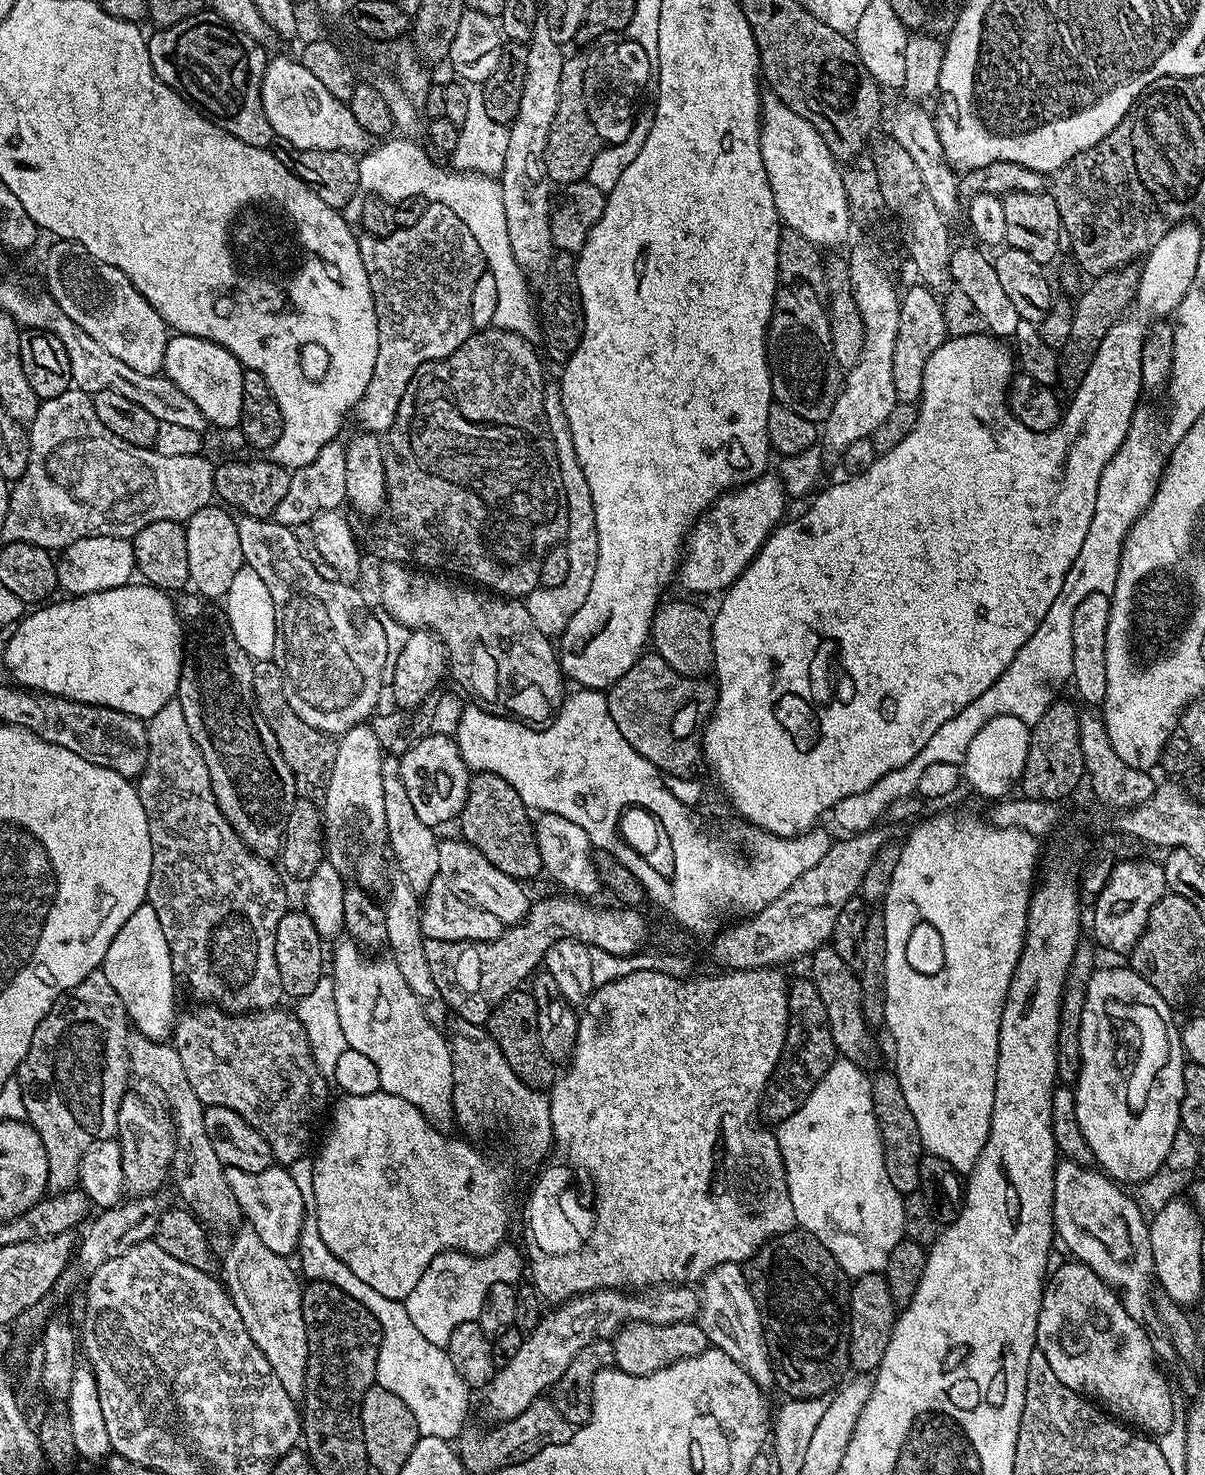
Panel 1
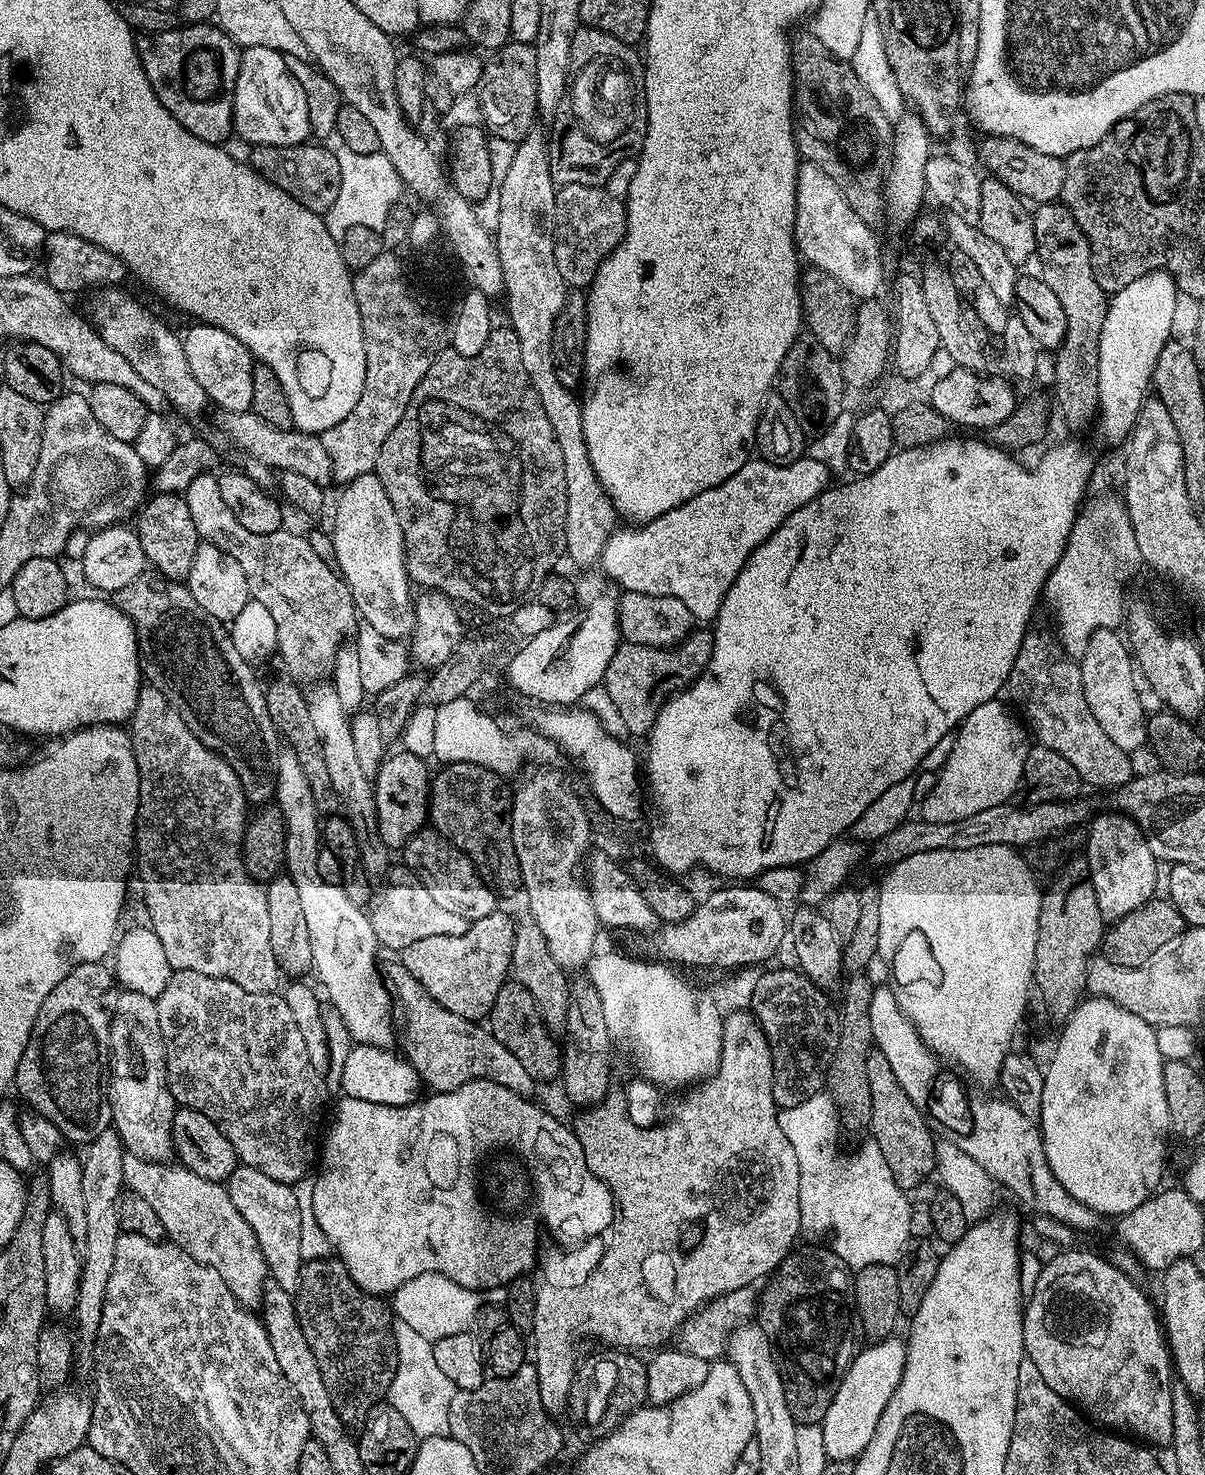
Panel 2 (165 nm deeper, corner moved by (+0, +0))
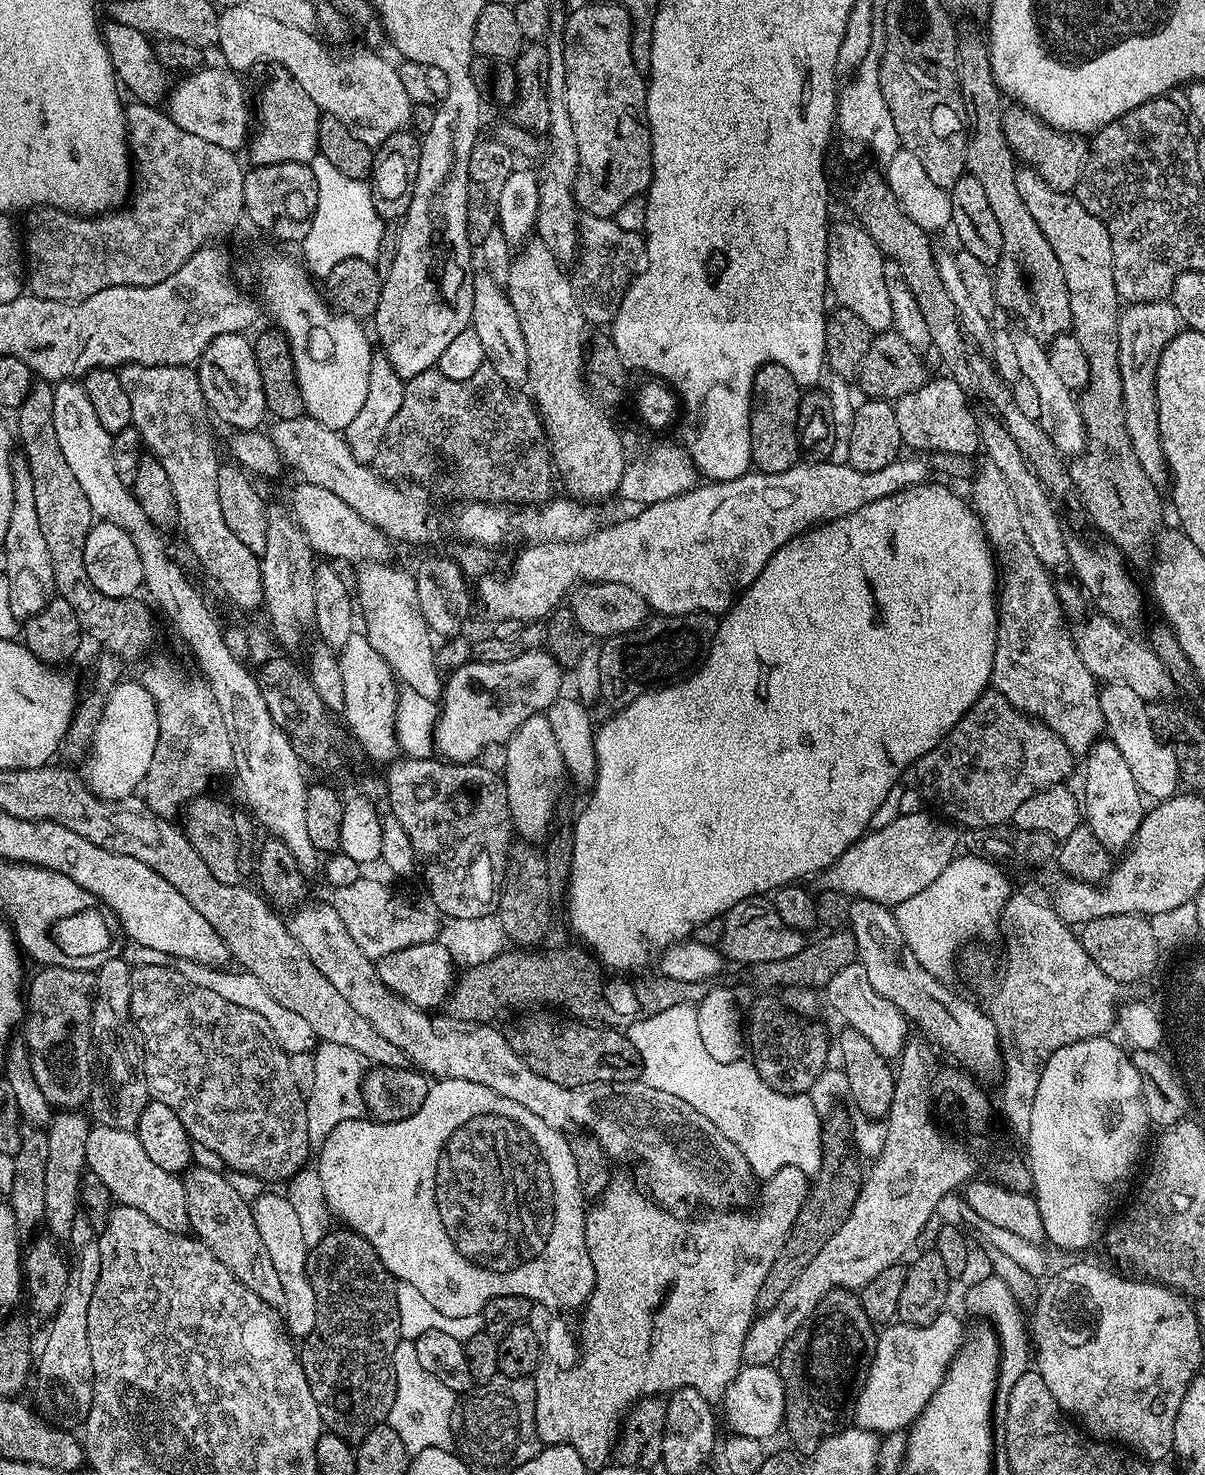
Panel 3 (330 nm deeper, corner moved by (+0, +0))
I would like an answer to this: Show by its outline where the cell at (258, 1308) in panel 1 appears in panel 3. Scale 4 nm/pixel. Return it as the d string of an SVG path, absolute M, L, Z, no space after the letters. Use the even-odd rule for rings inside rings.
M100 1124L89 1127L86 1138L86 1162L88 1163L87 1171L102 1178L102 1186L106 1186L106 1190L117 1205L125 1204L134 1210L142 1210L142 1214L146 1214L150 1222L158 1222L162 1230L184 1232L189 1227L183 1179L177 1173L162 1170L162 1166L154 1166L146 1150L142 1150L142 1142L138 1142L135 1131L111 1129L110 1126Z

